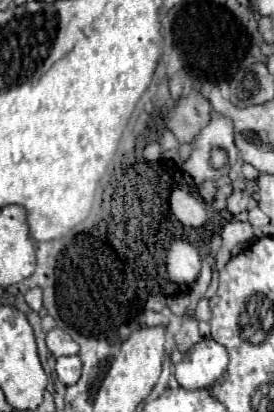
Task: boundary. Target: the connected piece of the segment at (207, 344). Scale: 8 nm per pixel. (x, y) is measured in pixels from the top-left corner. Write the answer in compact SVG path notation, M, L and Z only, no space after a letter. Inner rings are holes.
M211 337L195 343L175 365L175 379L185 389L211 387L227 369L227 351Z

